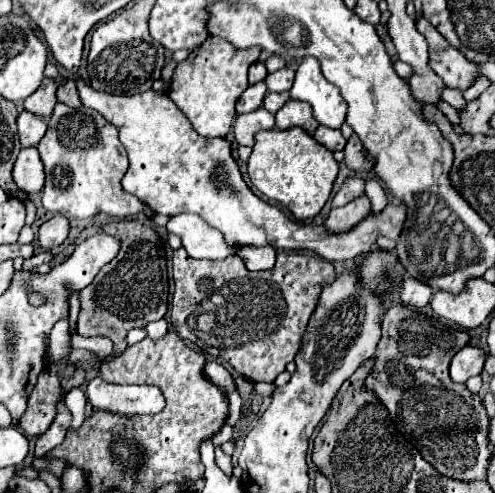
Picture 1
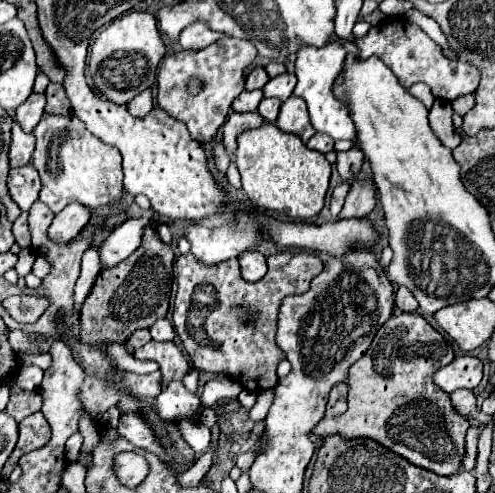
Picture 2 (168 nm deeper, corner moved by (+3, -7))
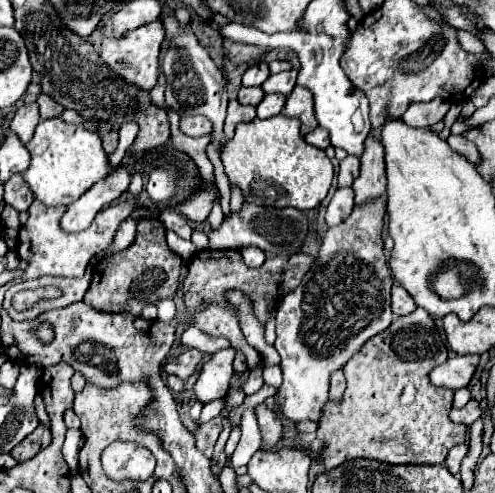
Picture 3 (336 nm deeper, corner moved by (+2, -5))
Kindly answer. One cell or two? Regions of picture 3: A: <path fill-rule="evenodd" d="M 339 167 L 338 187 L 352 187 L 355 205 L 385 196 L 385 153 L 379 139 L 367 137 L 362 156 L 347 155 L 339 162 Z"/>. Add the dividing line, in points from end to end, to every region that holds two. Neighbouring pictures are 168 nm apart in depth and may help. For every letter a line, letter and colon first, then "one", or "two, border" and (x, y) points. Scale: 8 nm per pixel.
A: two, border (360, 157), (358, 174), (353, 179), (352, 186)

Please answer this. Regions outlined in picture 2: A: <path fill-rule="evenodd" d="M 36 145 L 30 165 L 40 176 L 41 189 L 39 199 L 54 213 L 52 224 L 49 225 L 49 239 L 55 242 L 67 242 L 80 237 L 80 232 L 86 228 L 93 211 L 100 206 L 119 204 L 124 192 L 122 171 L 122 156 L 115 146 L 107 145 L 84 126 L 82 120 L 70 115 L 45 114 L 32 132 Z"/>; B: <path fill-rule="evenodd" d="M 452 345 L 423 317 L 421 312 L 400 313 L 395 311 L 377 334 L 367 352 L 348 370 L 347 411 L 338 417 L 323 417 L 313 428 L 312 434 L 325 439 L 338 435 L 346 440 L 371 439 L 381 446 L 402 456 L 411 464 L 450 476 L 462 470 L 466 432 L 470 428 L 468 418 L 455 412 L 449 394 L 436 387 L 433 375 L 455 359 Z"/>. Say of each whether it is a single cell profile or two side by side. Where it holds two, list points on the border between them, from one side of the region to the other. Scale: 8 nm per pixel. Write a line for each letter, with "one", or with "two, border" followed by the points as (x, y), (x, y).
A: two, border (92, 211), (82, 203), (71, 201), (54, 214)
B: one

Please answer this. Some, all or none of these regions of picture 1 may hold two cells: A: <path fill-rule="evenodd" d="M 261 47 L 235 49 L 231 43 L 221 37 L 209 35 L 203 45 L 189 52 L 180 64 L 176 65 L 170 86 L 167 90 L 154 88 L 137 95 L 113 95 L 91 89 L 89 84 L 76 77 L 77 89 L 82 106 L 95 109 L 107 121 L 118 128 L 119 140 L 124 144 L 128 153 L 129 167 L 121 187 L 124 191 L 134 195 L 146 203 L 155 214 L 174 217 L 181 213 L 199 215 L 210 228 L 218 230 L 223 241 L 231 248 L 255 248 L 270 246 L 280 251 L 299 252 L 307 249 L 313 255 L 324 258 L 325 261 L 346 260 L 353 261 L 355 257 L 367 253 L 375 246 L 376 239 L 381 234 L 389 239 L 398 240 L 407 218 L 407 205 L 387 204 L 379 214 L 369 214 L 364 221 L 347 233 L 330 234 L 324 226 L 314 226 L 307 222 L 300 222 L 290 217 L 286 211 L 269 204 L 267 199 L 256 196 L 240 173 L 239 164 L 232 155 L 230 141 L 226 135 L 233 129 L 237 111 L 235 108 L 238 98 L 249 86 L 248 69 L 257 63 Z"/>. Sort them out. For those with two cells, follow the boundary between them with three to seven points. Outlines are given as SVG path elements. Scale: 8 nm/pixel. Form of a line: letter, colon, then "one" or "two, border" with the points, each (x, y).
A: two, border (167, 90), (169, 98), (199, 134), (224, 138)

